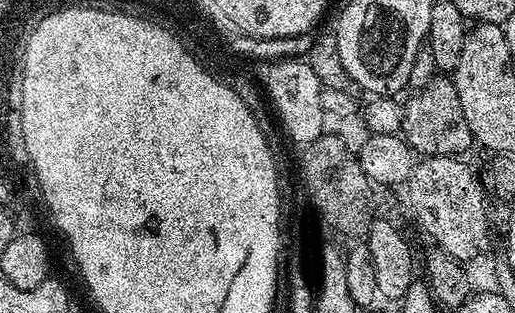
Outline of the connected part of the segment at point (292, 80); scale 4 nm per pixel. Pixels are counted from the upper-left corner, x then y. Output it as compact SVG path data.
M307 59L274 60L265 68L268 69L264 72L262 92L278 124L278 119L280 119L285 134L294 143L300 144L299 146L313 144L317 138L325 135L324 120L326 120L326 113L322 106L322 82L318 78L318 74L314 74L314 70L310 70Z

